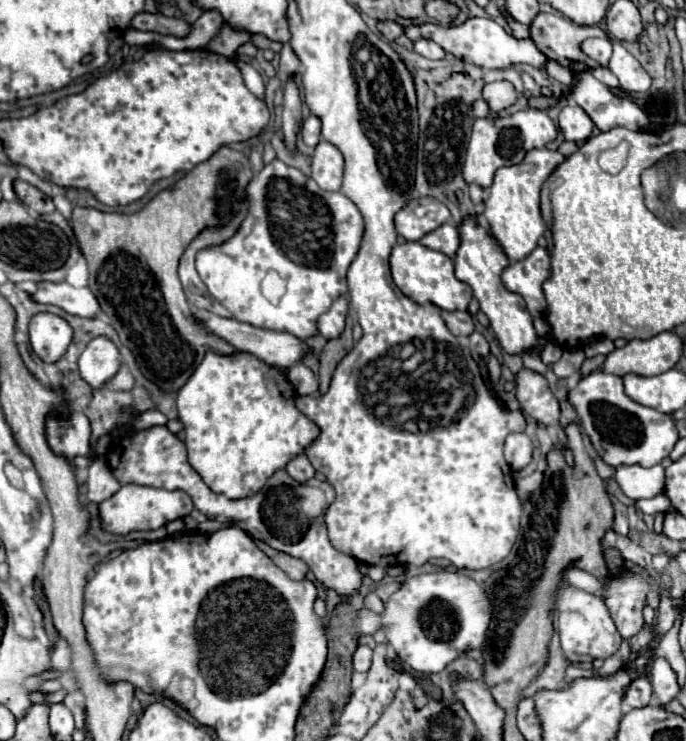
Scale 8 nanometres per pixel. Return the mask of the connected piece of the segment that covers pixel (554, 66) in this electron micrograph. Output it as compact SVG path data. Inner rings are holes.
M548 60L546 63L546 70L551 78L567 86L572 84L572 74L569 68L565 68L553 60Z

